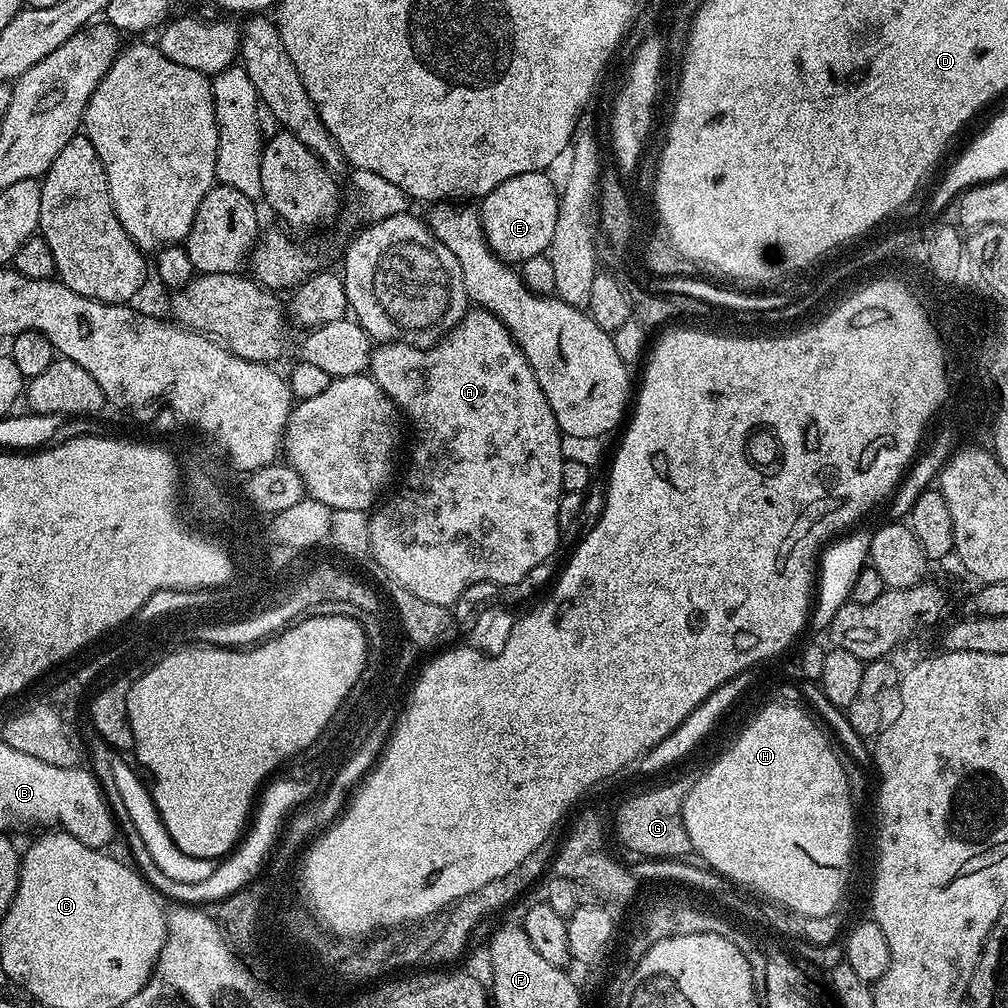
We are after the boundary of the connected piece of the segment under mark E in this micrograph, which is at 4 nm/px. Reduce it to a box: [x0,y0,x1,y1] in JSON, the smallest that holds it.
[479,171,560,266]

